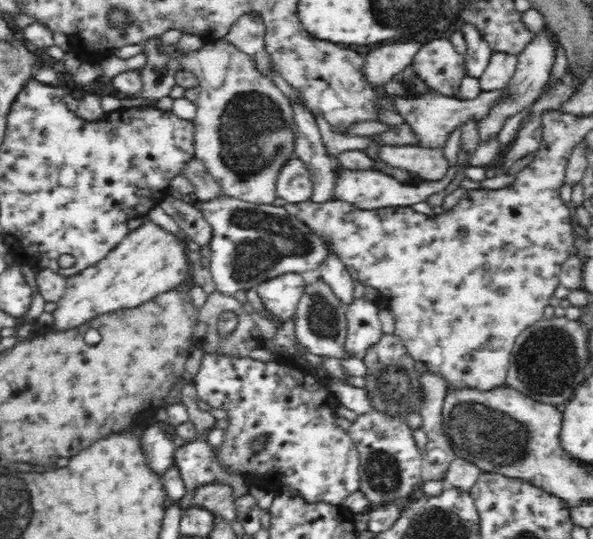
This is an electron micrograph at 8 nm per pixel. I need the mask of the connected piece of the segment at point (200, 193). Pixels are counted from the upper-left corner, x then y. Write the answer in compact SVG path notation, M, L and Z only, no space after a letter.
M194 158L186 164L183 174L192 184L193 194L191 199L202 202L216 201L218 198L227 198L224 188L207 171L207 167L198 158Z

